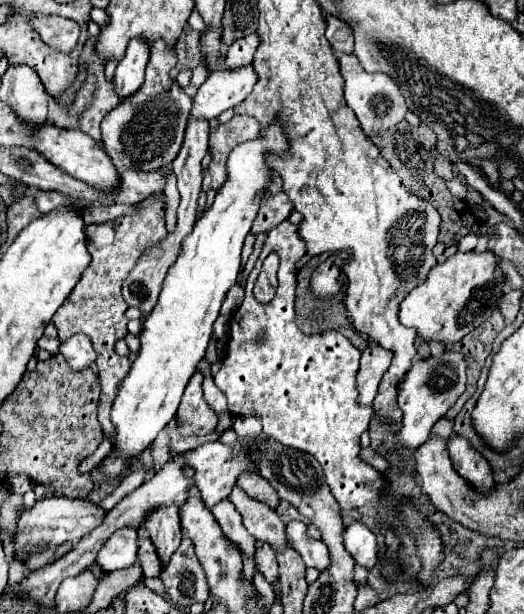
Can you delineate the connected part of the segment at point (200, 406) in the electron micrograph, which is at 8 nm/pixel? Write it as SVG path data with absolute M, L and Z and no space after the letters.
M196 371L187 384L183 400L179 404L175 418L183 436L205 436L213 432L217 426L217 414L211 408L207 408L202 389L203 380L204 375Z

